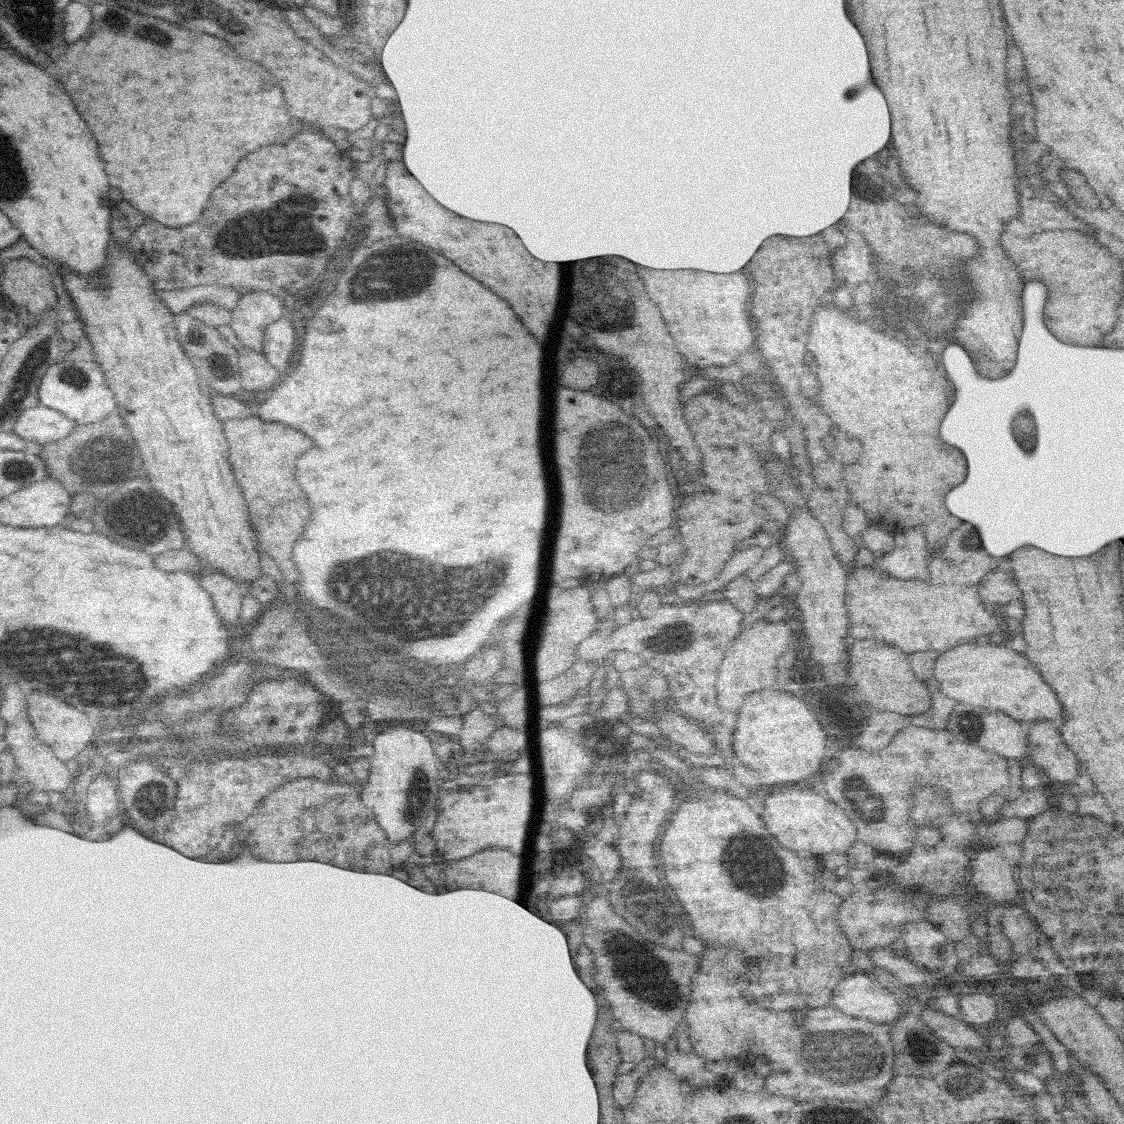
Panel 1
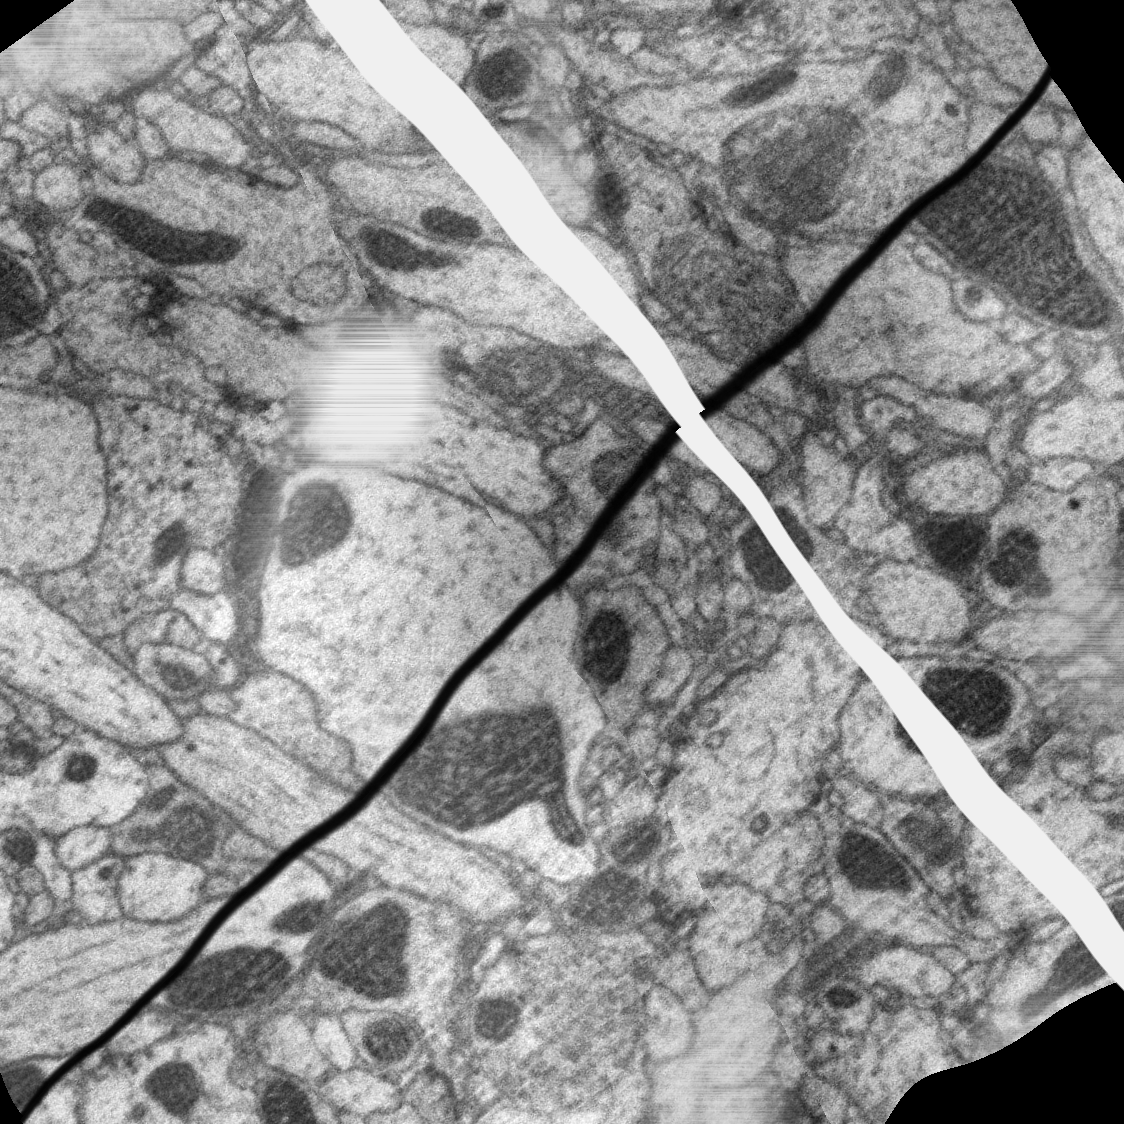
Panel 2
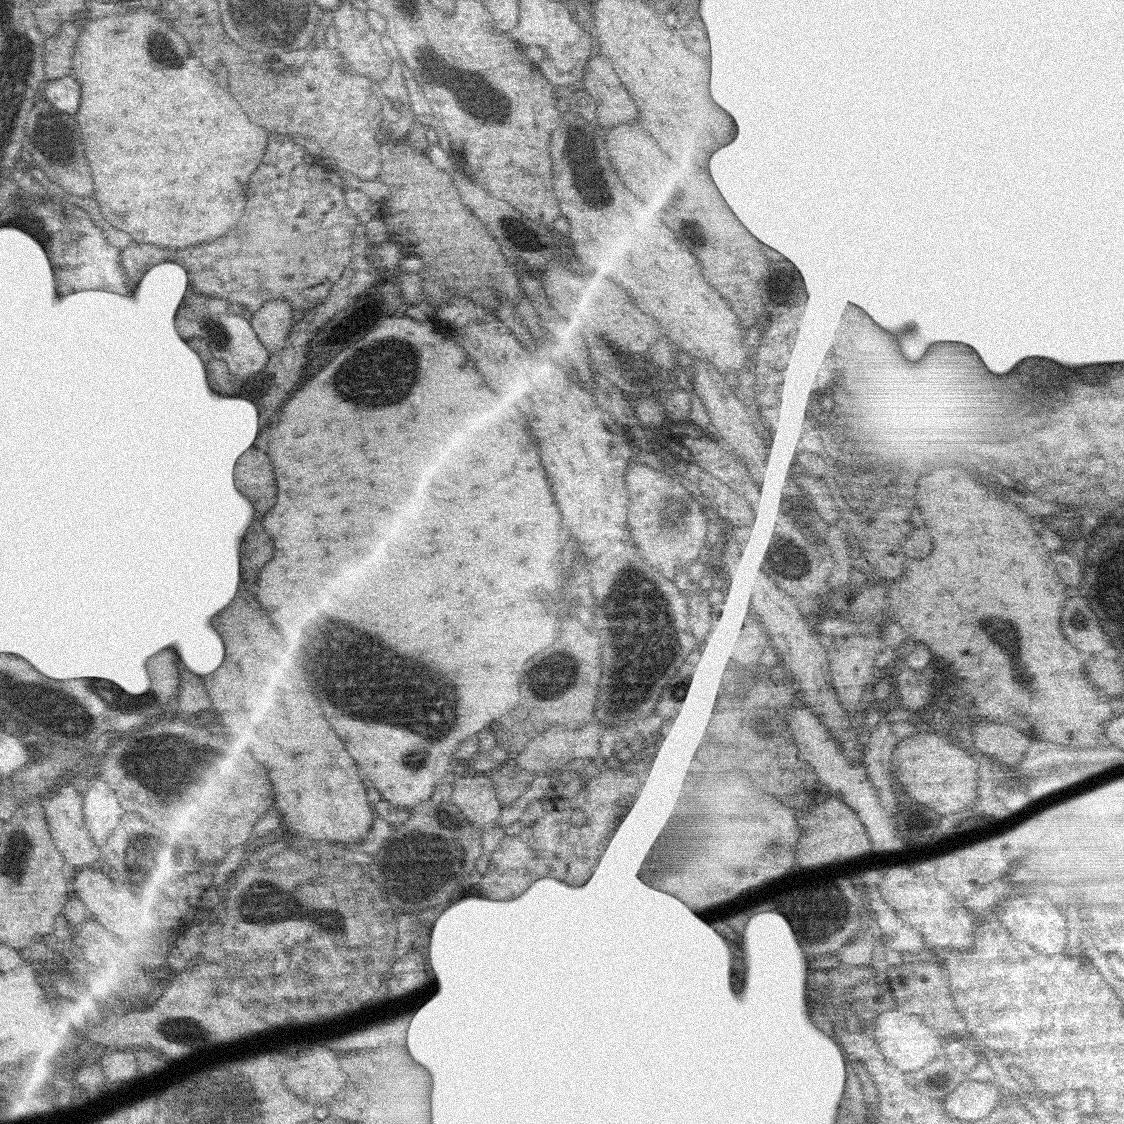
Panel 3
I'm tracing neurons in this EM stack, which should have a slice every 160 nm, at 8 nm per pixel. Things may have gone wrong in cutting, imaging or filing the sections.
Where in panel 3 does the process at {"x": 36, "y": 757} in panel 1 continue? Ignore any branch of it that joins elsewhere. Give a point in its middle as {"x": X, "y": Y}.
{"x": 112, "y": 905}

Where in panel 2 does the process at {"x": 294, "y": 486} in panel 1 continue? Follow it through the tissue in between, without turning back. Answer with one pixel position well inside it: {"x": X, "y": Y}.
{"x": 280, "y": 711}

